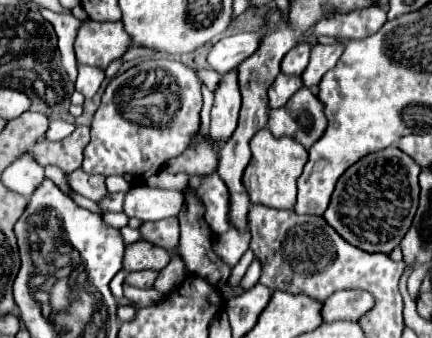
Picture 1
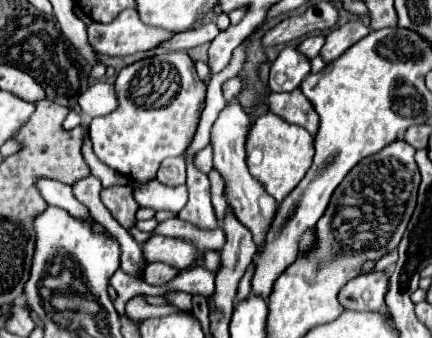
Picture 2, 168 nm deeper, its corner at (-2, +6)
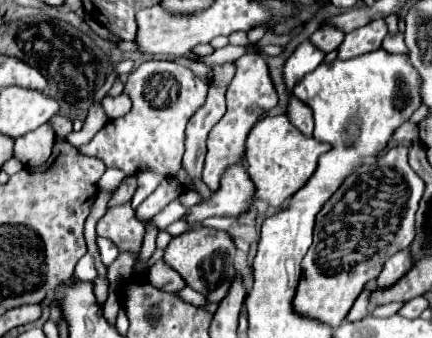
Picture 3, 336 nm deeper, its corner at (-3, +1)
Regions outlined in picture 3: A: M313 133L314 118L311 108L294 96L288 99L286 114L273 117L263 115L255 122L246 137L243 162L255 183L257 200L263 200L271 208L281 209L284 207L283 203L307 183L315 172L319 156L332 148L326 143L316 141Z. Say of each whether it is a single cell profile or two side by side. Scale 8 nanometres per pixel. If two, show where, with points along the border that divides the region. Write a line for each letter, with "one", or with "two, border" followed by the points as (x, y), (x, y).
A: two, border (286, 114), (288, 120), (298, 130), (305, 135), (311, 136)

